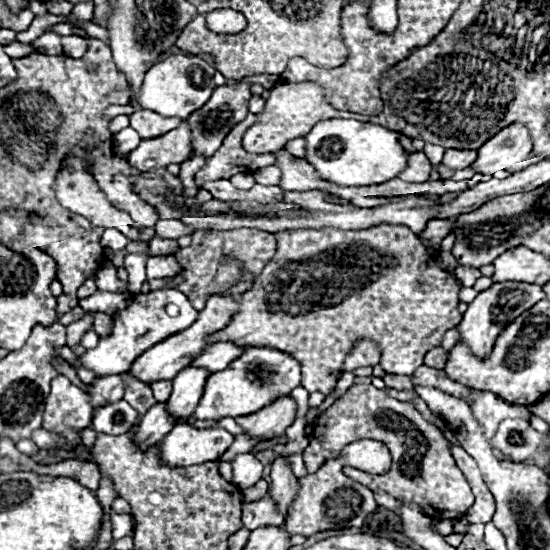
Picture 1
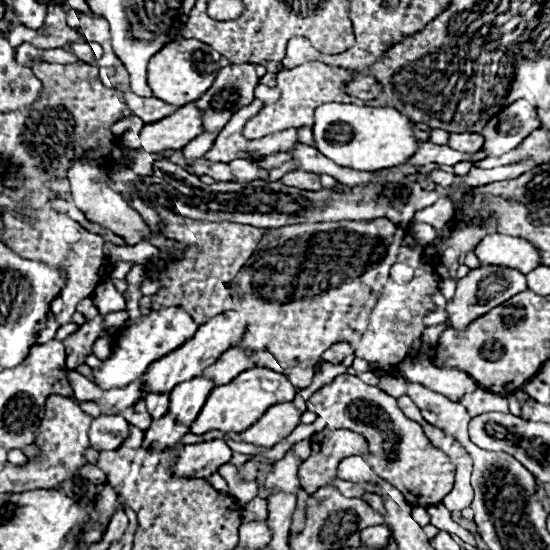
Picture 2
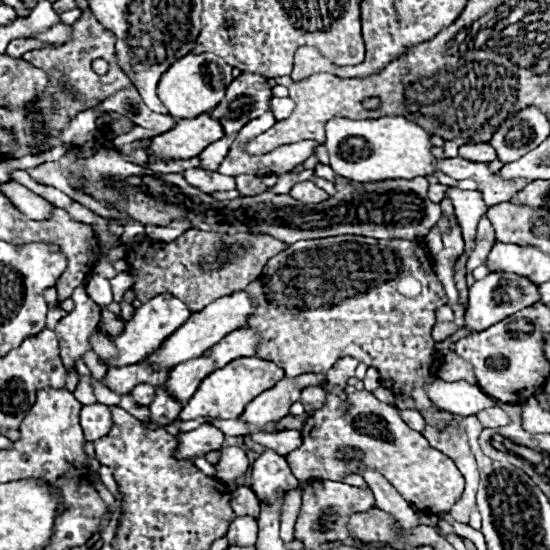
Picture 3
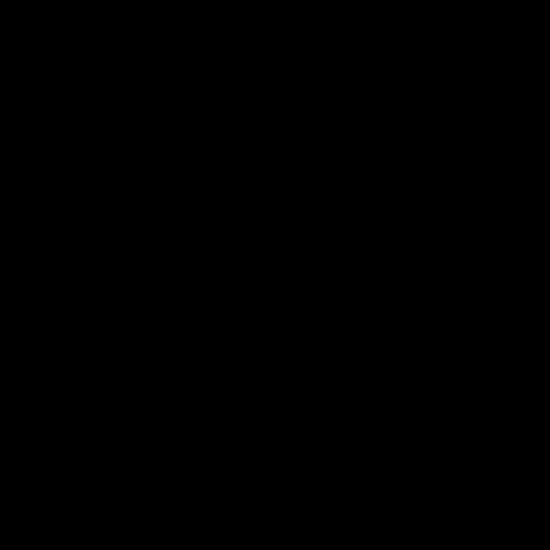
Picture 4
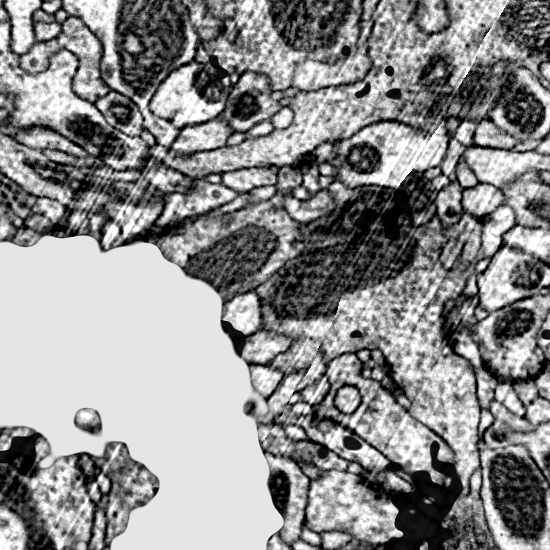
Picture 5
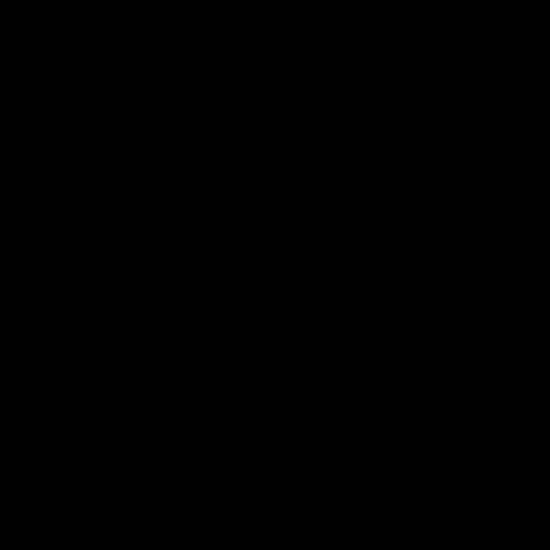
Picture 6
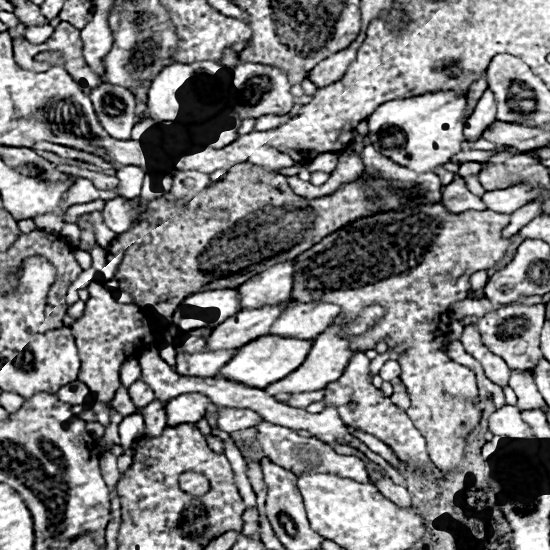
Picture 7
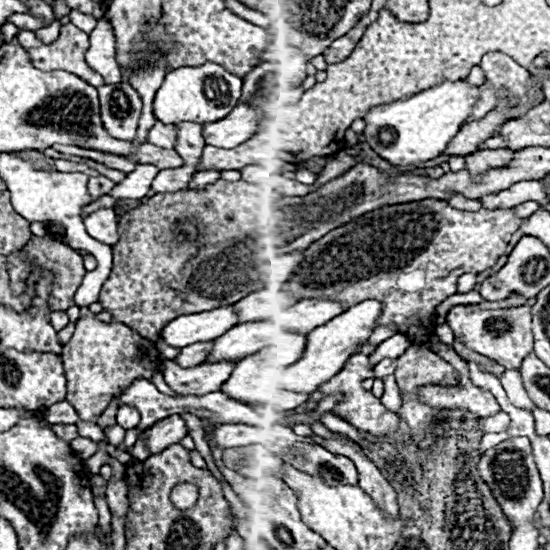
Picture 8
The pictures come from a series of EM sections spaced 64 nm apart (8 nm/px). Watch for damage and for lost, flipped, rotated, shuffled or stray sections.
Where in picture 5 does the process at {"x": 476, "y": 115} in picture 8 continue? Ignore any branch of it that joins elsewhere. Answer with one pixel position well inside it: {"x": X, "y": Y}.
{"x": 465, "y": 132}

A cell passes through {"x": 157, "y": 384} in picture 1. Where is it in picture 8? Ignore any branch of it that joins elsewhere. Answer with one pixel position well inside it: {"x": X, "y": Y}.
{"x": 127, "y": 417}

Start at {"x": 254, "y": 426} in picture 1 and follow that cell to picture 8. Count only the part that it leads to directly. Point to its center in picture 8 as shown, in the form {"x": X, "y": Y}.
{"x": 329, "y": 347}

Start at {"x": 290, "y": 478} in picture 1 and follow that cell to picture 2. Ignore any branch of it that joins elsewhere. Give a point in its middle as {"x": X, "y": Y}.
{"x": 281, "y": 506}

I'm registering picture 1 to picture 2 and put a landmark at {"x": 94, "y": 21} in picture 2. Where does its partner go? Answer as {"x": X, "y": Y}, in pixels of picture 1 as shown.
{"x": 92, "y": 36}

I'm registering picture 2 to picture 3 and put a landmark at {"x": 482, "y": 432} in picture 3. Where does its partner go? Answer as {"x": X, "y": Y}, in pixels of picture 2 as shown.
{"x": 473, "y": 419}

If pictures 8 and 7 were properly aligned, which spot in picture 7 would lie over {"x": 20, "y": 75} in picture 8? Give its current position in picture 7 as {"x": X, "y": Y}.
{"x": 11, "y": 74}

